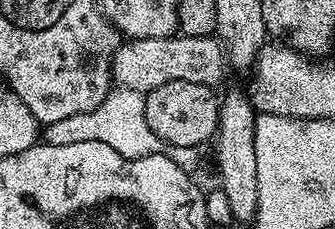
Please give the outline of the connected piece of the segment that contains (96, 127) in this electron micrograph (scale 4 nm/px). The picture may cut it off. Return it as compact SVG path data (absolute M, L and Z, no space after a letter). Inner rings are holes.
M112 88L105 100L93 111L85 111L81 115L69 115L69 119L61 119L58 123L49 123L42 130L41 137L46 144L64 145L65 143L105 143L105 147L113 147L117 155L122 157L148 157L149 155L165 155L181 167L181 171L189 174L196 172L199 165L200 150L196 147L177 147L157 139L149 123L145 123L146 96L132 89Z

